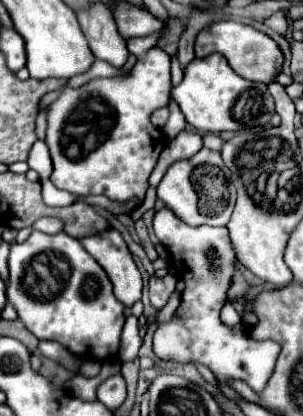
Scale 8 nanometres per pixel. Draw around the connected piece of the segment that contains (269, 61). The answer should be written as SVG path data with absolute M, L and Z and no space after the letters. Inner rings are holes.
M219 21L219 23L213 23L213 25L209 25L207 29L203 29L197 35L195 55L197 57L207 57L211 53L225 55L227 61L229 61L229 65L243 79L261 81L265 85L269 85L269 83L273 83L277 79L277 75L281 73L283 61L285 61L281 49L277 47L277 43L271 37L267 37L265 33L261 33L261 31L257 31L257 29L249 27L249 25L237 23L237 21Z

